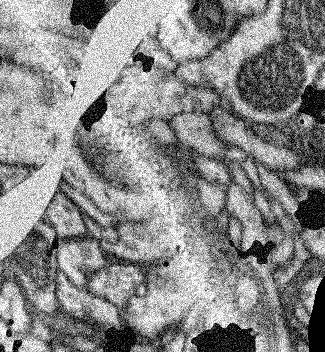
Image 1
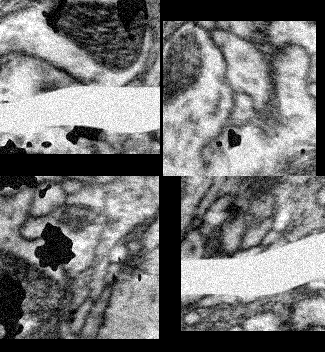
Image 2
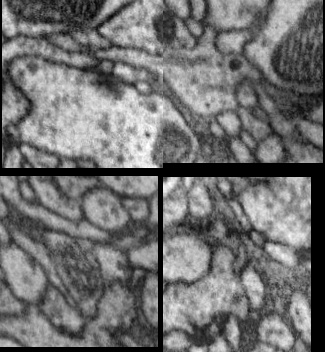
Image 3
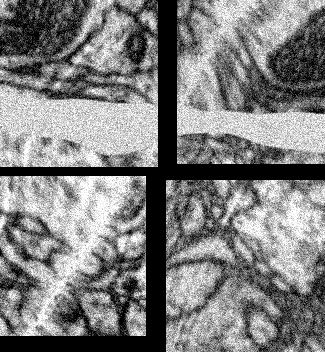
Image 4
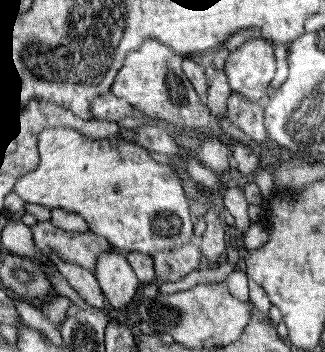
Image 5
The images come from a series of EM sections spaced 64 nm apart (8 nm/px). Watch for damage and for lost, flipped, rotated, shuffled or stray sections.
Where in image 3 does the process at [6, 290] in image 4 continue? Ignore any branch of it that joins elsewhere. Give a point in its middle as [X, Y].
[36, 250]

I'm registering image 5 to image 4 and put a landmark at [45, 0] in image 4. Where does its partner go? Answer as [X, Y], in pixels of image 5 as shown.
[90, 22]

